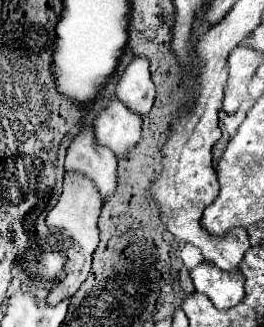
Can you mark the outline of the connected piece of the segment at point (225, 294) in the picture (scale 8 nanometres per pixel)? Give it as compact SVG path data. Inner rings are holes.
M203 261L191 269L195 291L207 295L217 309L235 307L245 297L245 277L239 271L221 271Z

